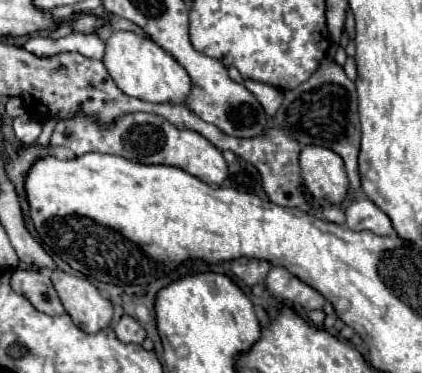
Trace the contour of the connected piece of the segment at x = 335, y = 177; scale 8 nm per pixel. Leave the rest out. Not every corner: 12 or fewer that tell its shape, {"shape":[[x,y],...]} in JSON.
{"shape":[[304,146],[300,176],[324,204],[348,190],[342,158],[330,148]]}

